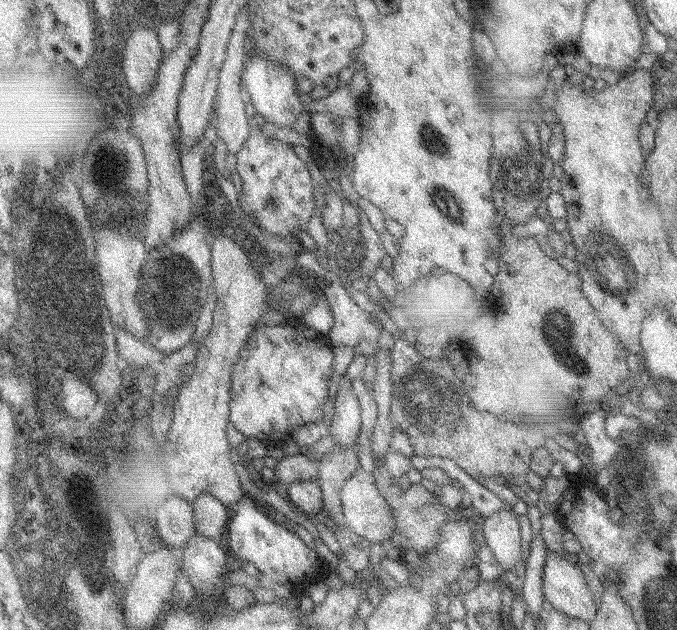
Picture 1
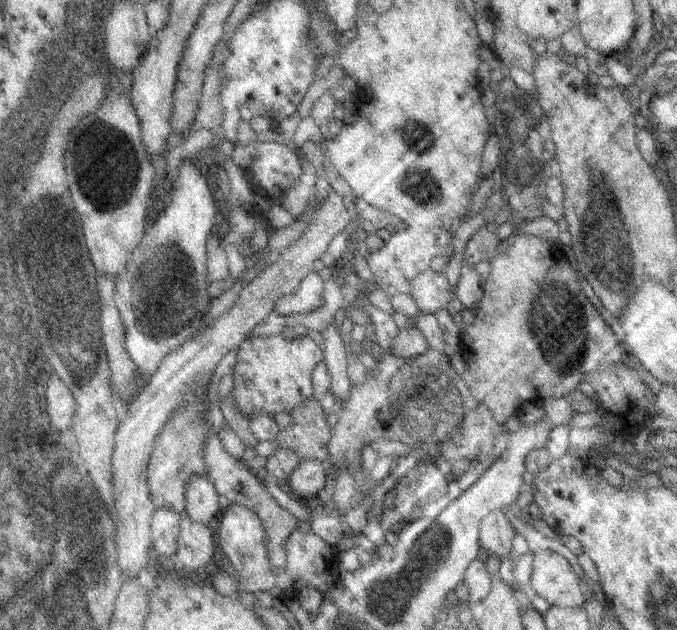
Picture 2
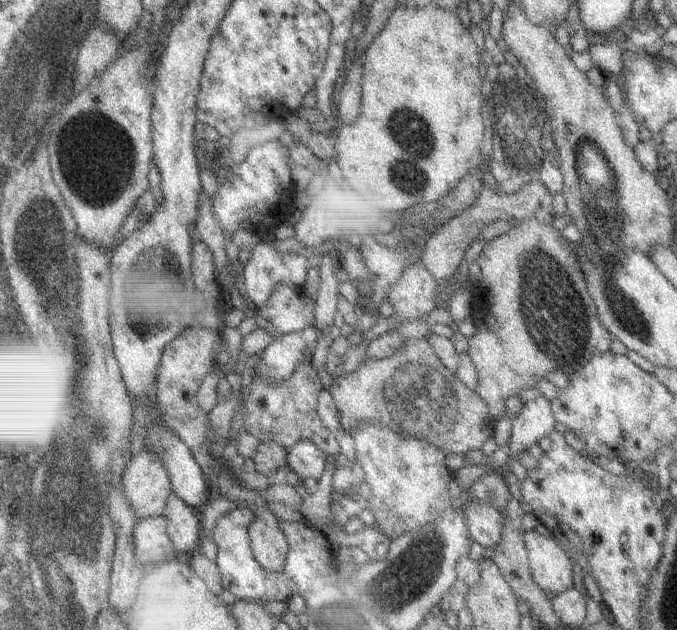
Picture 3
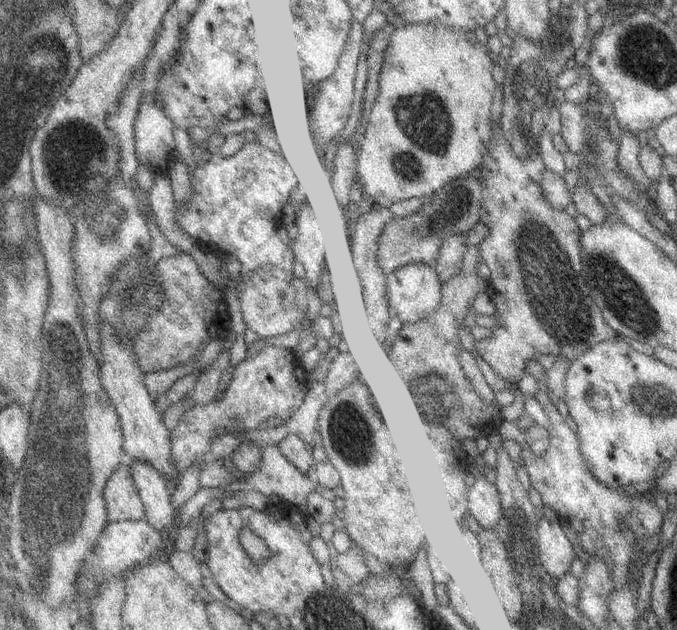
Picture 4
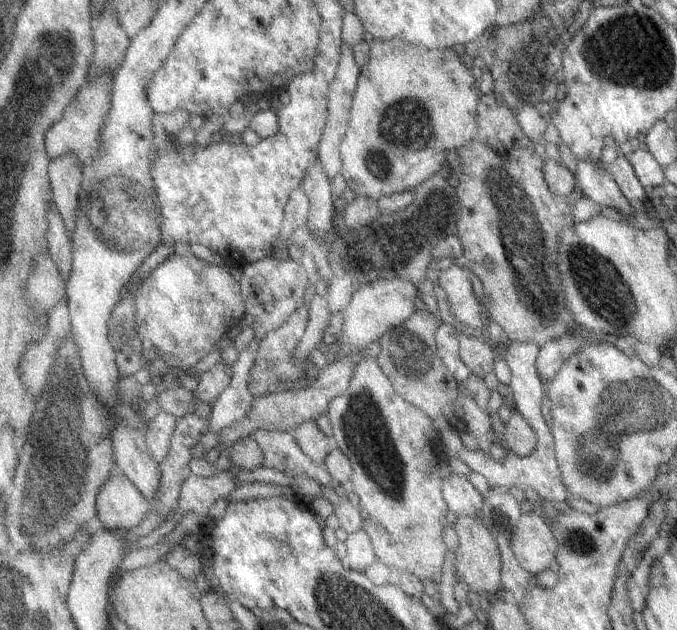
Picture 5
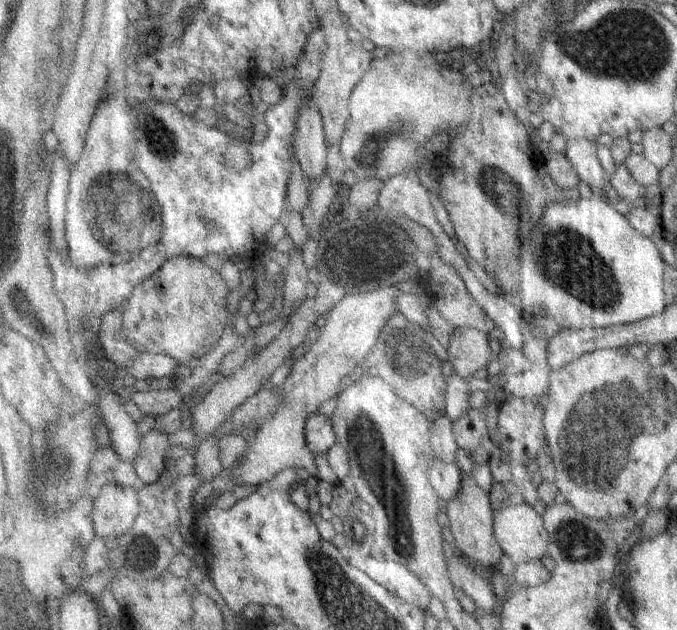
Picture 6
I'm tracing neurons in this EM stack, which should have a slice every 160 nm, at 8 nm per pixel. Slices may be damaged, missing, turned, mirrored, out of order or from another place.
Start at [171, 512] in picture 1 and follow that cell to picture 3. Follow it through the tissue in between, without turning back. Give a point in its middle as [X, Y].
[153, 541]

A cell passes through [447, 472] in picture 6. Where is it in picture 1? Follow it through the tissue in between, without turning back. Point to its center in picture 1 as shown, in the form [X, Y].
[502, 530]

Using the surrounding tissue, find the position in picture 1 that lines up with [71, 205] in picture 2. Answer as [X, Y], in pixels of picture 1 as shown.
[71, 205]

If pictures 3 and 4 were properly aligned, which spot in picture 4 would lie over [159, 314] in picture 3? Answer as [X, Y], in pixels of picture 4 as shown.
[149, 318]

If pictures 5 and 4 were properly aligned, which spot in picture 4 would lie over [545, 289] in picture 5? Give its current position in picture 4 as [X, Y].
[555, 286]

